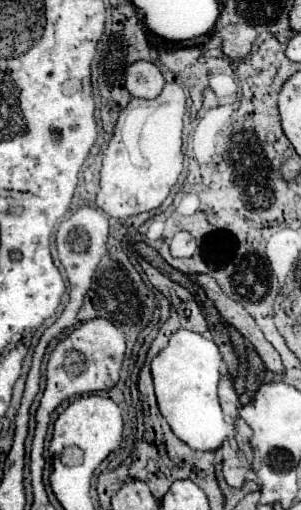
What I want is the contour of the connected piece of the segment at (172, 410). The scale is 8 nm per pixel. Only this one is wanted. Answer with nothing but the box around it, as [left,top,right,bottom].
[151,328,235,450]

